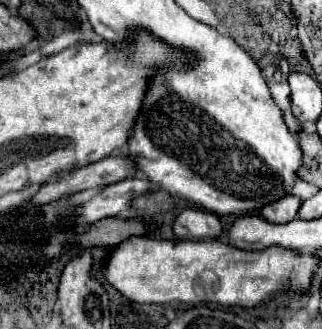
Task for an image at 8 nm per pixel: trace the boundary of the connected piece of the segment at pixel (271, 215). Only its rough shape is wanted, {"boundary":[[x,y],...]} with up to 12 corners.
{"boundary":[[281,197],[261,209],[271,223],[287,223],[297,217],[301,199]]}

